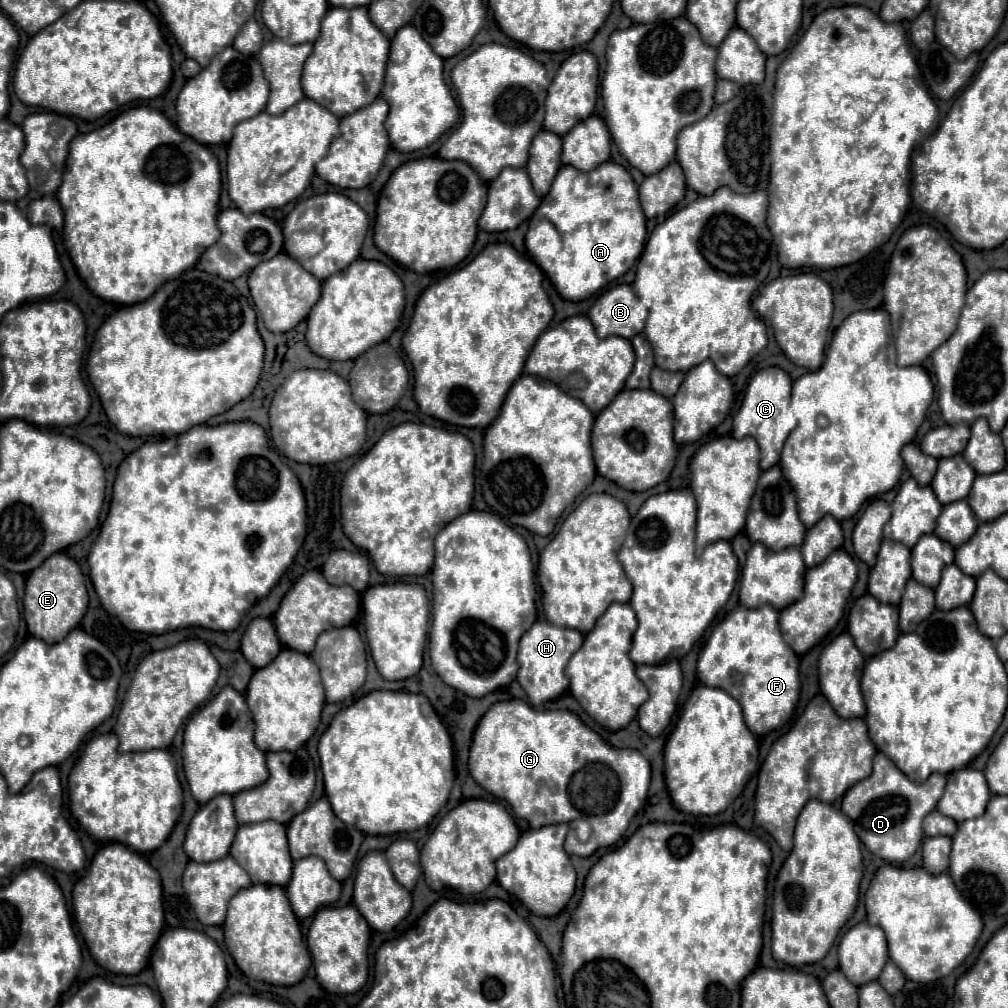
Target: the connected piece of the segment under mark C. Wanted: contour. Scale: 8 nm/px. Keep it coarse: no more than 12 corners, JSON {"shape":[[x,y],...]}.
{"shape":[[757,372],[733,418],[737,440],[761,448],[761,470],[779,462],[793,422],[791,378]]}

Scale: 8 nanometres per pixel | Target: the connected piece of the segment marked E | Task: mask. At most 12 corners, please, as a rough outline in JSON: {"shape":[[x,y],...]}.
{"shape":[[63,552],[27,578],[27,628],[49,644],[79,626],[89,596]]}

